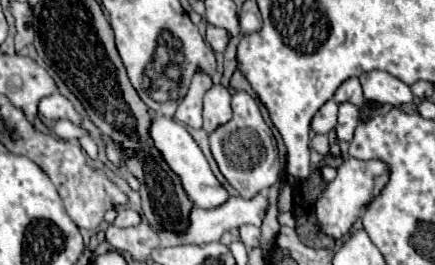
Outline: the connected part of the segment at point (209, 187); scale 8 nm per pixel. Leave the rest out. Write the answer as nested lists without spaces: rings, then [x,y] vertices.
[[[157,115],[151,123],[151,135],[153,135],[153,141],[155,141],[155,147],[161,151],[163,159],[169,163],[169,167],[181,177],[181,183],[183,183],[183,189],[185,193],[189,195],[189,199],[201,207],[201,209],[215,209],[219,205],[223,205],[229,195],[227,195],[227,189],[217,181],[217,177],[213,175],[205,155],[201,153],[199,145],[193,141],[193,137],[187,133],[185,125],[177,123],[175,119],[167,119],[167,117],[161,117]]]

